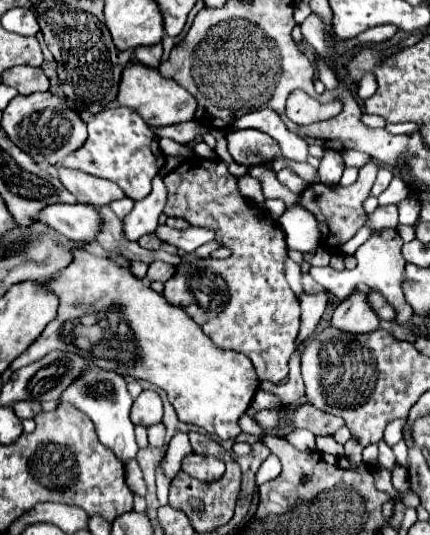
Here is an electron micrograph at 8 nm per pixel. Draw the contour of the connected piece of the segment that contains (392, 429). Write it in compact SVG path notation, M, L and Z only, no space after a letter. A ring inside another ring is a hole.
M397 419L397 421L391 421L391 423L387 425L385 435L383 435L383 441L385 441L389 447L393 447L399 439L403 439L403 435L401 435L403 423L405 423L405 419Z

